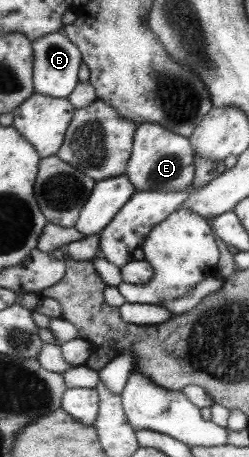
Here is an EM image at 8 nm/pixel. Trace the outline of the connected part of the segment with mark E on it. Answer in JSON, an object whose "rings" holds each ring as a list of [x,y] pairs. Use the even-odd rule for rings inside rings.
{"rings":[[[139,123],[133,135],[133,147],[125,175],[136,189],[142,191],[186,191],[192,181],[192,144],[188,138],[168,131],[157,123]]]}

